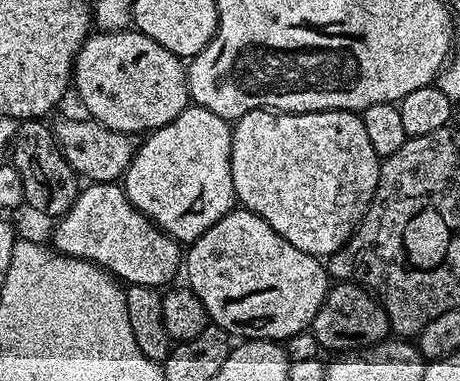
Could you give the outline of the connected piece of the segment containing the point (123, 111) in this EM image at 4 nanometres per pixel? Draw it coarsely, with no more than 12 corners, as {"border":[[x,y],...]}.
{"border":[[135,29],[89,34],[72,83],[115,131],[190,105],[185,60]]}

